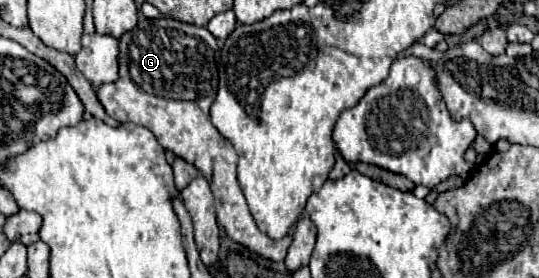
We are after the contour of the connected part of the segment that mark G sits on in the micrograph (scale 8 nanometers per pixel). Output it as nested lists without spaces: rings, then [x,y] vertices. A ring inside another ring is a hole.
[[[167,16],[155,20],[141,18],[133,30],[119,38],[119,78],[113,84],[103,84],[97,90],[97,96],[111,118],[151,130],[165,150],[195,164],[211,184],[217,222],[231,240],[253,254],[283,262],[291,244],[291,234],[275,242],[259,232],[237,182],[237,152],[233,144],[217,132],[209,118],[209,108],[217,96],[217,54],[217,40],[207,28],[177,22]],[[163,96],[193,96],[193,100],[173,100]]]

